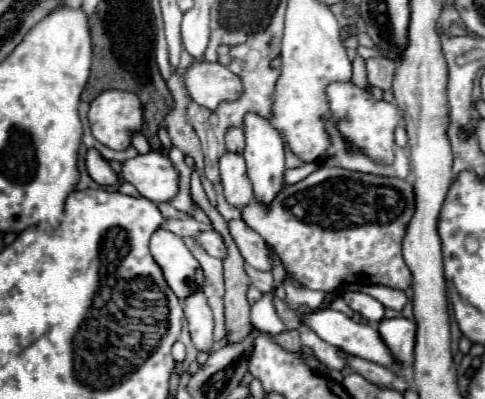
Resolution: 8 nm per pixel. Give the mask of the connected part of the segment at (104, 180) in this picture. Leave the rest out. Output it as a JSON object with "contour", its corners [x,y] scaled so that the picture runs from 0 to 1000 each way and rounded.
{"contour":[[[198,371],[181,376],[177,426],[190,441],[190,451],[206,466],[239,466],[243,461],[243,436],[227,421],[223,401],[214,401]]]}

